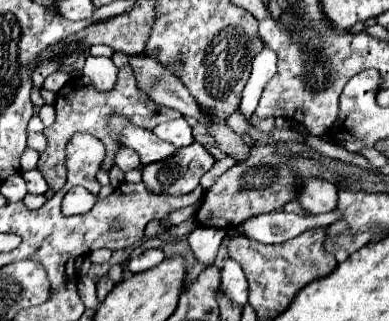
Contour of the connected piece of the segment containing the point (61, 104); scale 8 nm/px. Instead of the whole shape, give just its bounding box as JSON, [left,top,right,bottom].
[37,65,181,191]

